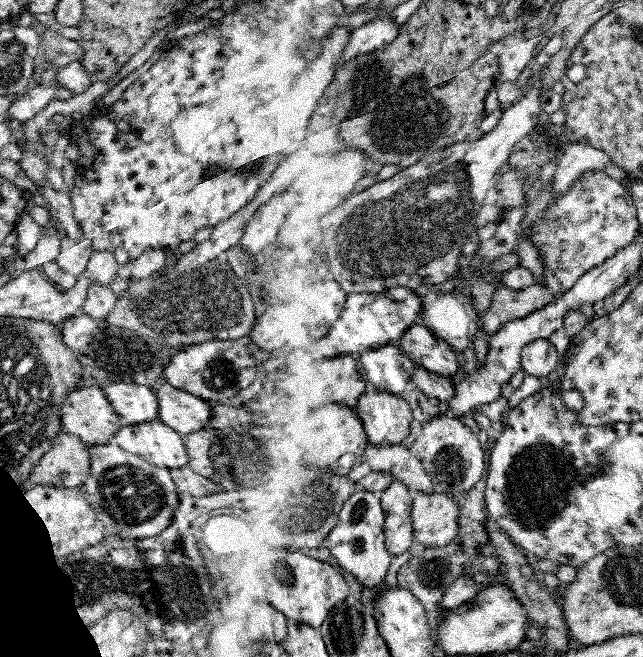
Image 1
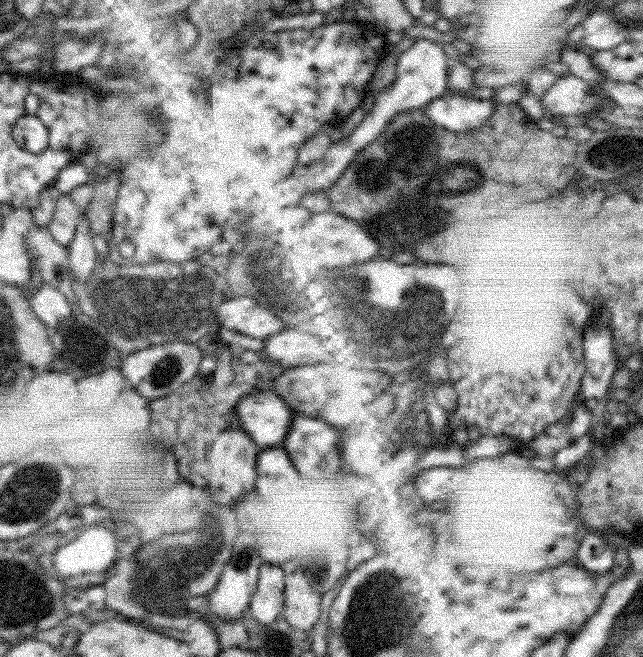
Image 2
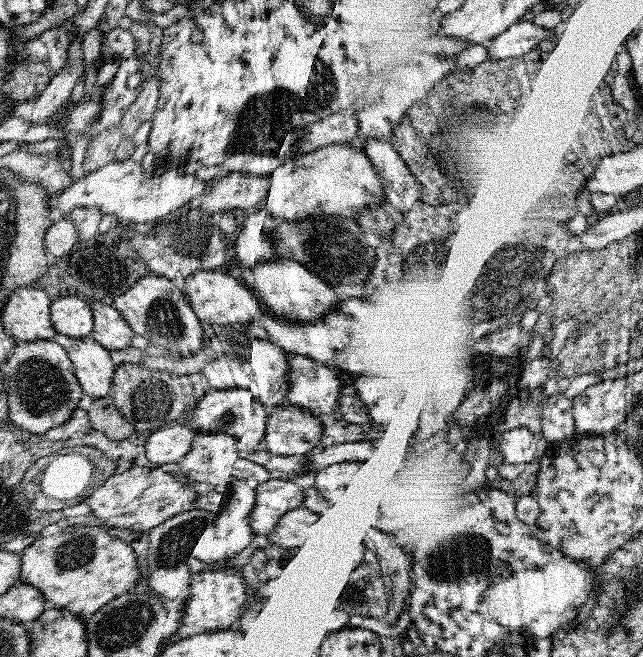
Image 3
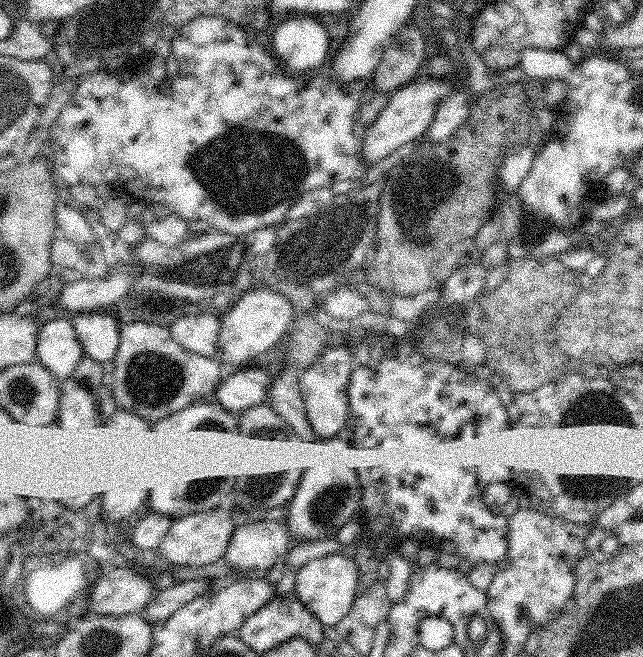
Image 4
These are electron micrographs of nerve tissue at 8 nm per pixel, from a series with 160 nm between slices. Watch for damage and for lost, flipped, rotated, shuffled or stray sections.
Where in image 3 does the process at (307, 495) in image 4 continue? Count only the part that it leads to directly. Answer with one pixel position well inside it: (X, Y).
(382, 393)

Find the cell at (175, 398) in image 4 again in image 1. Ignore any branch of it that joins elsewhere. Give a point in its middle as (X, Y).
(212, 372)

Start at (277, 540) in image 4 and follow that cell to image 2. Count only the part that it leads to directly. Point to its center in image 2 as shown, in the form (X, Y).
(280, 483)

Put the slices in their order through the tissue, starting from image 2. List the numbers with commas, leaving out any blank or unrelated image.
2, 1, 3, 4

